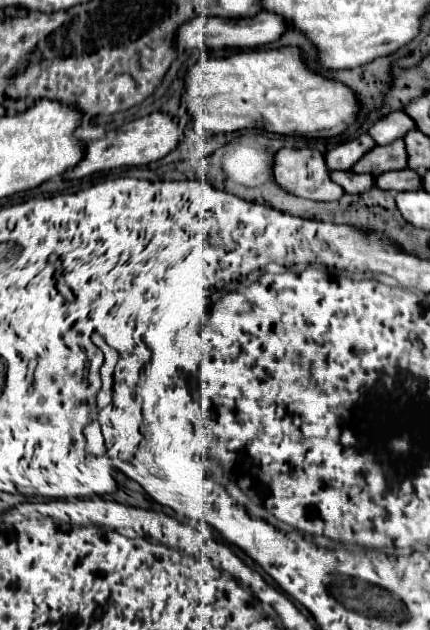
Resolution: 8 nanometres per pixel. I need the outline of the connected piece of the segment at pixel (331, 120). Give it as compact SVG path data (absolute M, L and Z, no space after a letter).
M279 47L269 51L241 51L223 59L199 61L189 69L183 103L193 115L197 125L203 125L213 133L231 133L239 129L263 129L279 135L303 135L303 137L335 137L347 131L357 113L361 111L359 95L345 83L327 79L309 69L297 47Z

